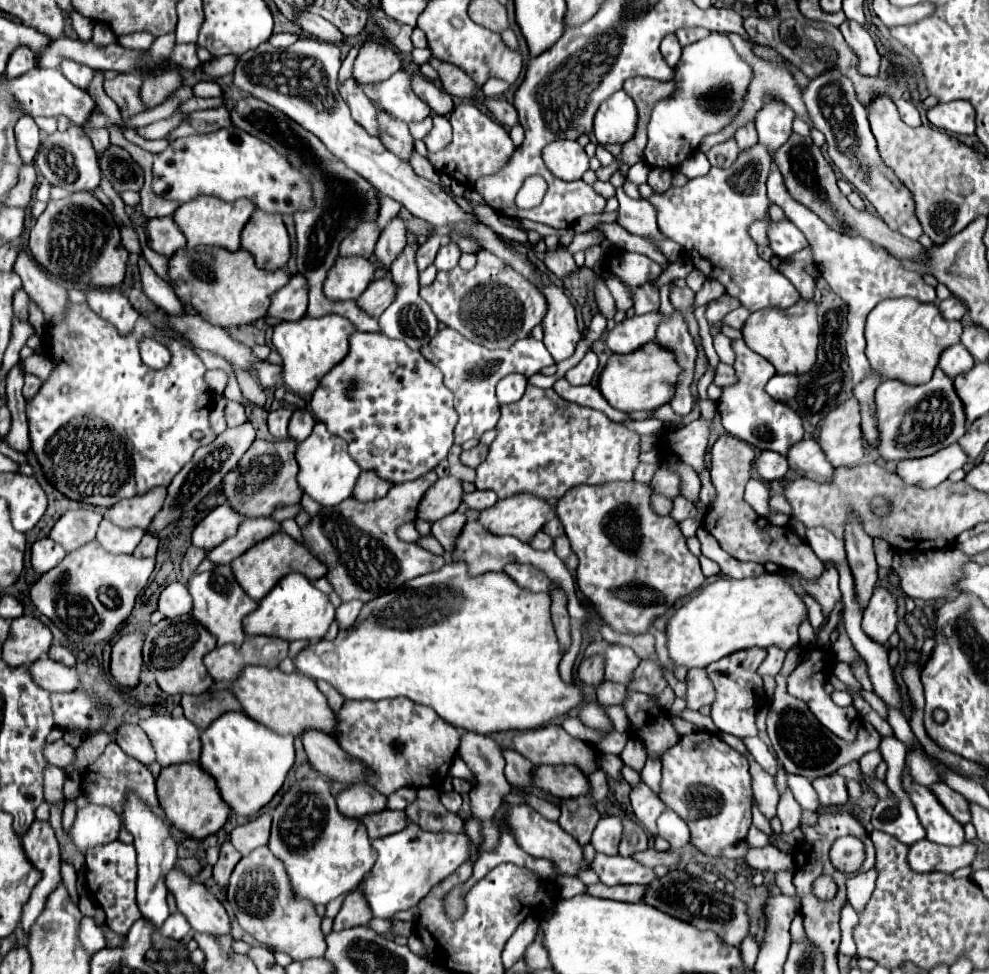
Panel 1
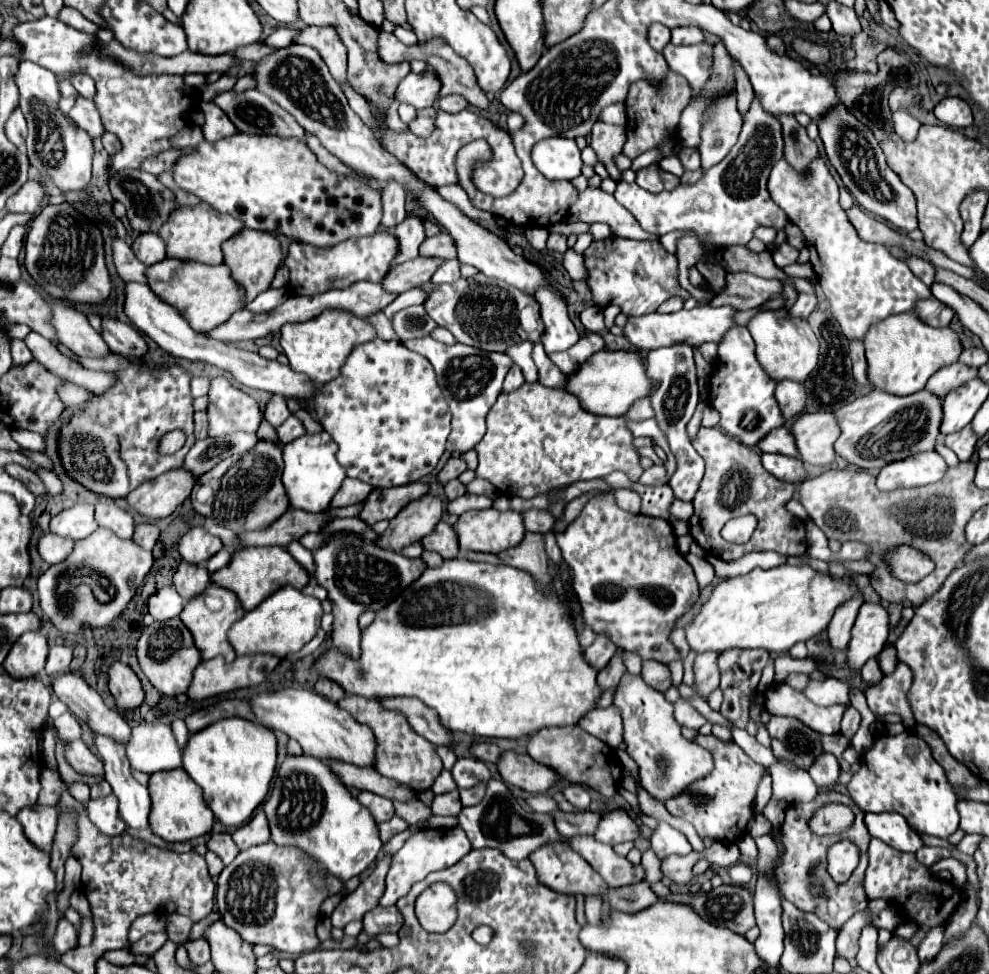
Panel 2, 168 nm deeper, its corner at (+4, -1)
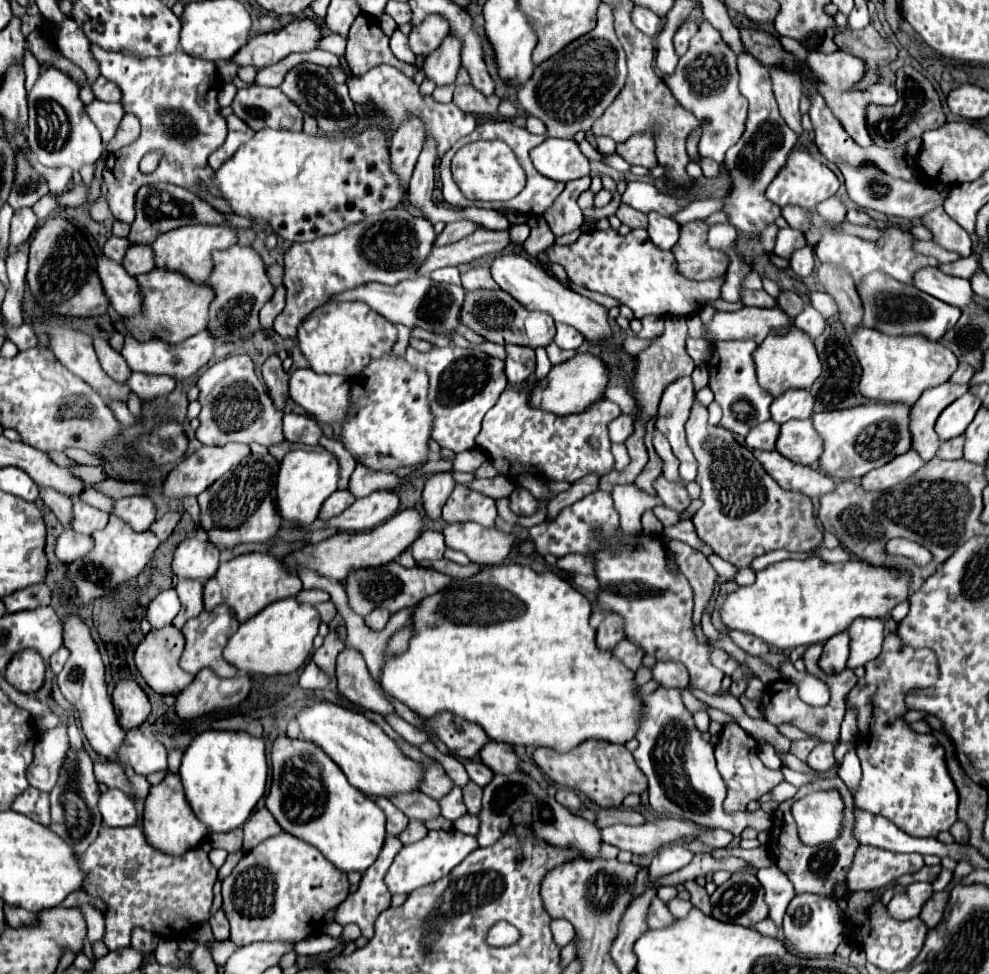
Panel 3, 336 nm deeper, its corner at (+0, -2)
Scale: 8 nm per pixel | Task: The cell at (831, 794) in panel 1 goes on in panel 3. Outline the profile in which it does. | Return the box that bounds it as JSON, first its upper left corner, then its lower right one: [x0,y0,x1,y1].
[808,742,836,770]

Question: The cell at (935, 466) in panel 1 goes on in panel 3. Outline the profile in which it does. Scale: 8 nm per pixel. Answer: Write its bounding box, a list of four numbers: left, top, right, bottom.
[862,450,924,490]

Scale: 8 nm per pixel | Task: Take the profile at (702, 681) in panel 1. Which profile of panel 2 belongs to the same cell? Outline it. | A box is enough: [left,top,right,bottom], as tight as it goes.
[694,653,720,697]

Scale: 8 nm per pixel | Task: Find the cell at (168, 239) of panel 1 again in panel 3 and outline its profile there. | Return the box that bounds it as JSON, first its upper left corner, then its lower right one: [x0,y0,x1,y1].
[122,246,154,276]

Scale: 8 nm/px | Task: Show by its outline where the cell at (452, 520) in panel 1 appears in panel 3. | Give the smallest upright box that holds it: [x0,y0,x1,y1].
[412,530,446,560]

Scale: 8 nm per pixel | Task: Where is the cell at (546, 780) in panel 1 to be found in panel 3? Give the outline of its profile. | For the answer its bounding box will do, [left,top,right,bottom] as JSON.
[480,740,518,774]

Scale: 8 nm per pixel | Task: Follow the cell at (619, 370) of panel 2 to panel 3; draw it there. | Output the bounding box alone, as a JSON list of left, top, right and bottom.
[528,354,608,416]

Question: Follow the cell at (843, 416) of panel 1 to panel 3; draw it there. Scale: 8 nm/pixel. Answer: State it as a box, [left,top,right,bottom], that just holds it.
[776,420,822,466]

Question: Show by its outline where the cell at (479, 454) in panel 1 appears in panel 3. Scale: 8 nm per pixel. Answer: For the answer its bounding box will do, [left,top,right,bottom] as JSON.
[422,474,454,520]

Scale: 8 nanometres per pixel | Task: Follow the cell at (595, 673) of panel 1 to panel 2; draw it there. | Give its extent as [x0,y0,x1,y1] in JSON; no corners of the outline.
[584,637,616,671]

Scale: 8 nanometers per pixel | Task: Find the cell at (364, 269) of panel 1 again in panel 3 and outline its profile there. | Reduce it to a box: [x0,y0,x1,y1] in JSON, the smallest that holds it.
[274,206,436,338]

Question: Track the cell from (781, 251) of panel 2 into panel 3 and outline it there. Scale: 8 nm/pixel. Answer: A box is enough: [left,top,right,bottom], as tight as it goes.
[790,244,814,278]

